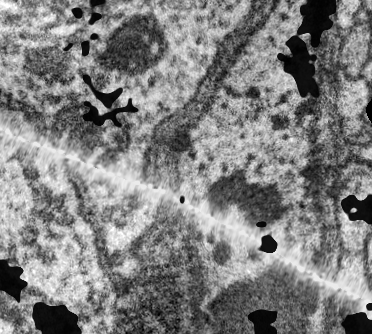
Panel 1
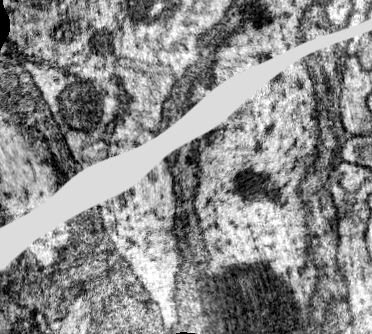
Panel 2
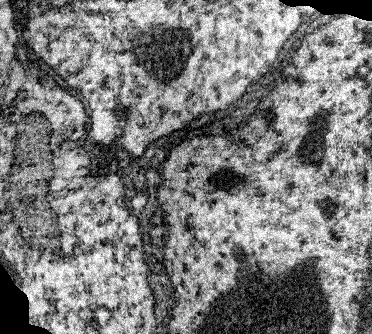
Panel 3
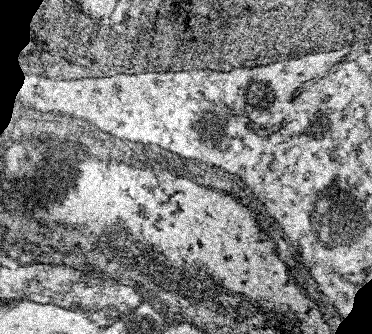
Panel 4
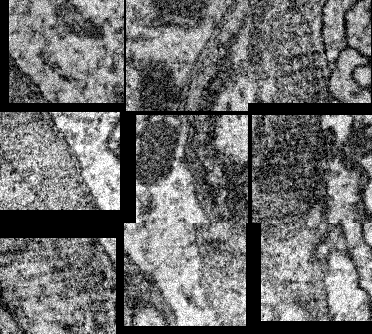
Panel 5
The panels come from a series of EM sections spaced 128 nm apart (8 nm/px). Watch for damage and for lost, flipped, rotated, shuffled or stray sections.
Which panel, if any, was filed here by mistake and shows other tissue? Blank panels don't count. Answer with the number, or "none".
none

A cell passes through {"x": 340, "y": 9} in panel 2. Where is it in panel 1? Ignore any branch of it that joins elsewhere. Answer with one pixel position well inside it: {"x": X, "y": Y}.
{"x": 351, "y": 3}

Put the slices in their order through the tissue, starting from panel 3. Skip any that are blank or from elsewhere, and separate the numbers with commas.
3, 1, 2, 4, 5

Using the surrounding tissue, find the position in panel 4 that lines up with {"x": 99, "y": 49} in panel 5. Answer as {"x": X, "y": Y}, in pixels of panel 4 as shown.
{"x": 323, "y": 113}

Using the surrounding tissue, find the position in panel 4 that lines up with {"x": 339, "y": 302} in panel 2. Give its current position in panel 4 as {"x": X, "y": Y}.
{"x": 8, "y": 256}

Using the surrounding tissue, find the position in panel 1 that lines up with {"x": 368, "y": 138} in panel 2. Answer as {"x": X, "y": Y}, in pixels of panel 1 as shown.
{"x": 359, "y": 141}

